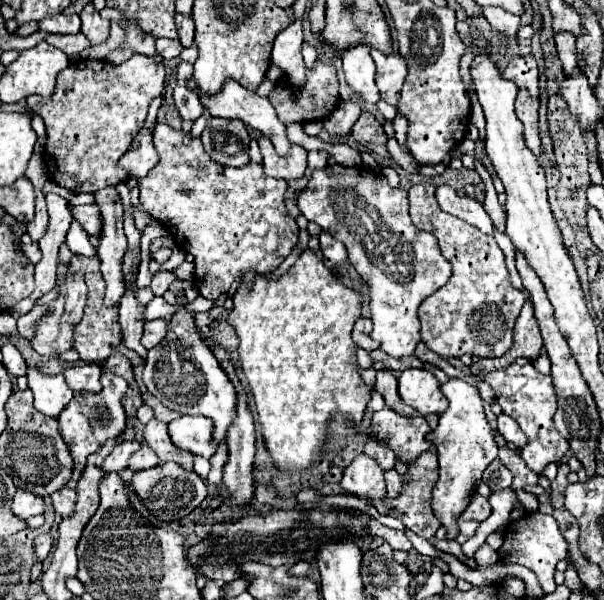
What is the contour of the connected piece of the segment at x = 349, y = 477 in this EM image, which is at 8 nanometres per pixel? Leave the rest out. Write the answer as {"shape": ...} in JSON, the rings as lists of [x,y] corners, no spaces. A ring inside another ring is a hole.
{"shape":[[[359,454],[345,468],[341,488],[347,494],[353,494],[365,502],[381,500],[381,498],[385,498],[383,470],[377,470],[377,462],[373,462],[369,456]]]}

